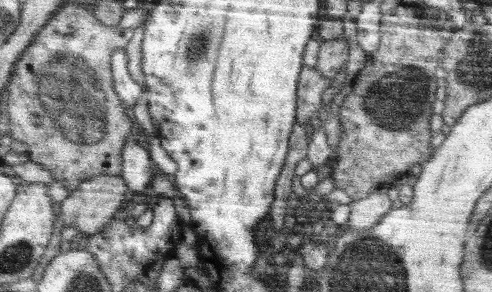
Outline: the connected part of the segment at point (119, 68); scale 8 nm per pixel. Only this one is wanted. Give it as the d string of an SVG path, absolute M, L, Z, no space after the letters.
M127 49L115 51L113 67L115 85L119 96L123 98L126 105L137 106L137 101L141 99L144 93L147 93L147 90L143 89L143 85L139 85L133 79L133 75L129 71L129 53L127 53Z

